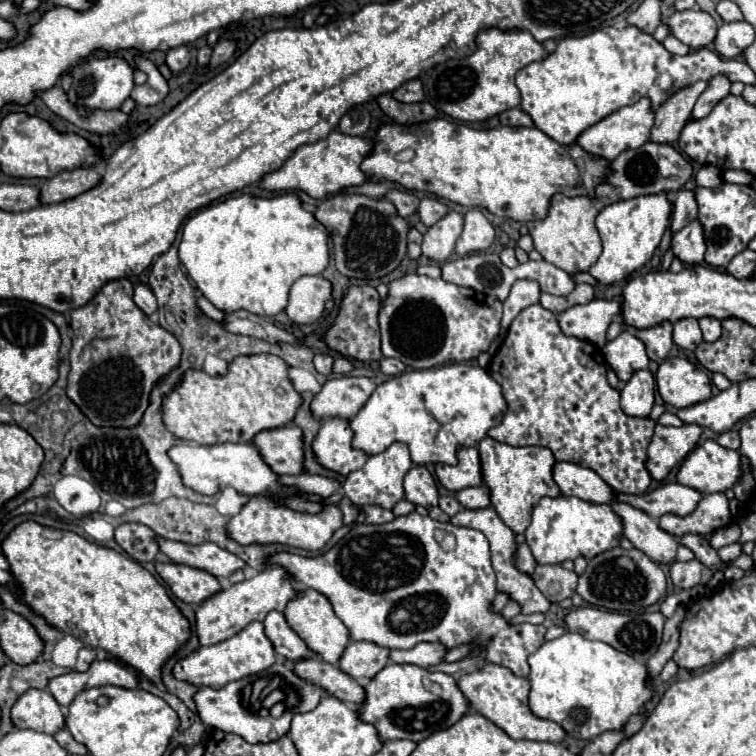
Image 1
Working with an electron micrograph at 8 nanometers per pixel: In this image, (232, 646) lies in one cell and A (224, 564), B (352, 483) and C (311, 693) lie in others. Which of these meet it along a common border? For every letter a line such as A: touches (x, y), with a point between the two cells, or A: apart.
A: apart
B: apart
C: touches (239, 678)

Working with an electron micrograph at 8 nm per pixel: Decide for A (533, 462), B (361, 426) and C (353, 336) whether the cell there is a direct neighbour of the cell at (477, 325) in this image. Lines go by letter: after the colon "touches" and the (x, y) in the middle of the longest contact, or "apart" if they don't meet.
A: apart
B: touches (440, 365)
C: touches (379, 329)

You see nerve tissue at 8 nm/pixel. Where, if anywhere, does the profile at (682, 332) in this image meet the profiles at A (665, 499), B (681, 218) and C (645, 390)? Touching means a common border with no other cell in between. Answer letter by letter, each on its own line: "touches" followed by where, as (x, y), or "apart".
A: apart
B: apart
C: apart

